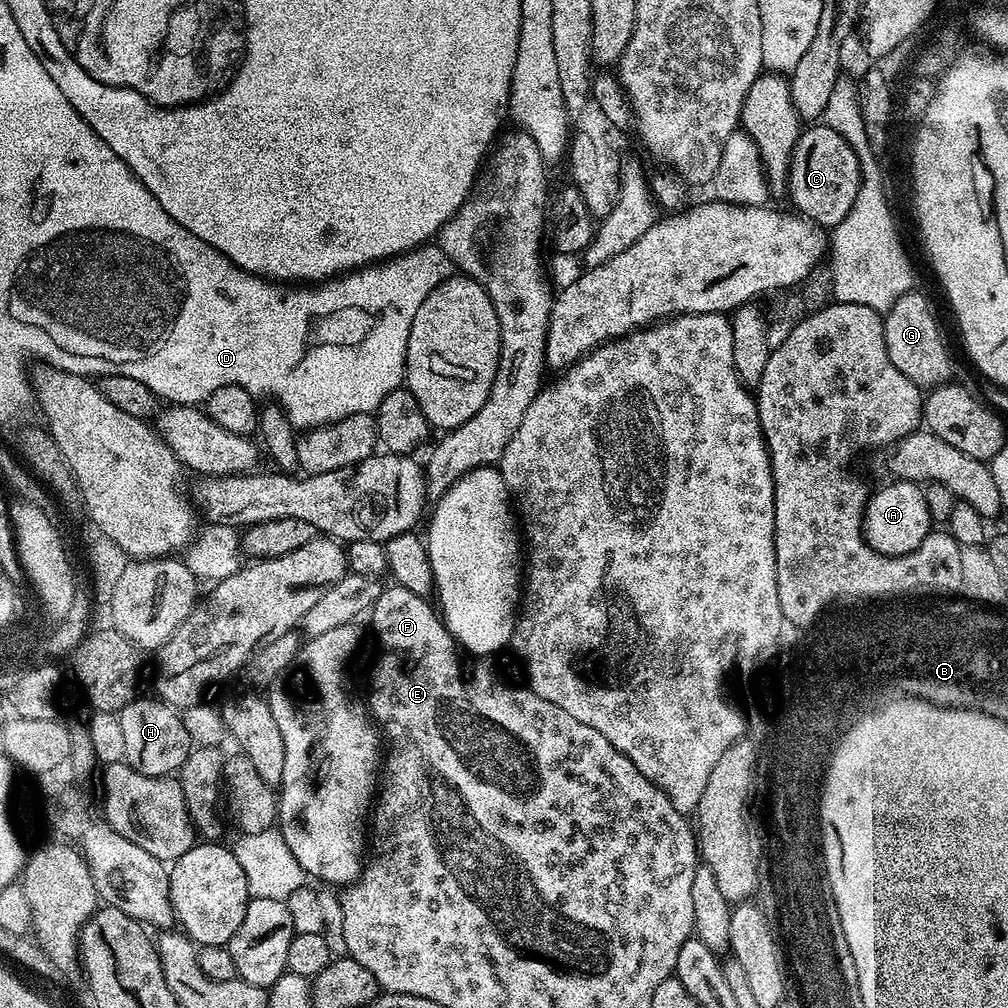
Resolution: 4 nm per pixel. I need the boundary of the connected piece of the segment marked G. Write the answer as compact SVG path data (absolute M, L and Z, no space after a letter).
M913 290L898 298L894 306L883 313L884 337L890 362L910 378L917 388L931 390L938 384L949 383L952 376L952 360L948 357L948 348L944 345L944 336L940 333L940 324L936 321L936 312L932 304L919 290Z

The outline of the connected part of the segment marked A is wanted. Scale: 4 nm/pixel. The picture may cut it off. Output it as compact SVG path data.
M893 479L891 483L877 492L875 489L868 497L868 507L864 509L864 539L883 556L901 556L913 552L933 531L933 509L919 483L898 479Z

